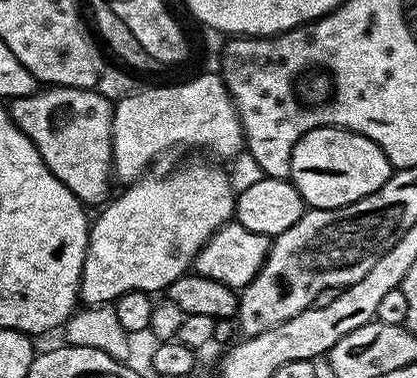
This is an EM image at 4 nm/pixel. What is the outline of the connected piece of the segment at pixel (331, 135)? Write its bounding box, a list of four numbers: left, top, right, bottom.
[289,125,392,209]

